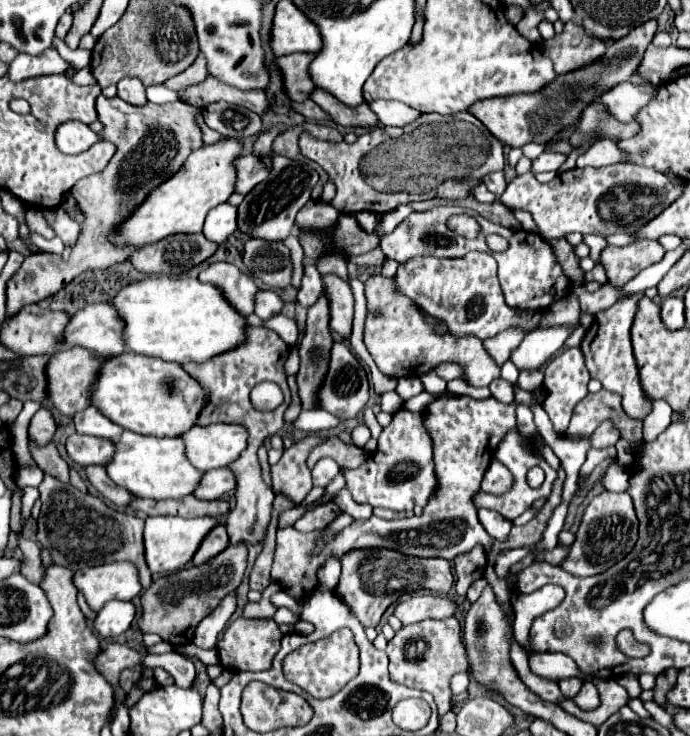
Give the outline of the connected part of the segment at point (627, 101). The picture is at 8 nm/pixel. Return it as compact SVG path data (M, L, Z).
M620 82L608 92L598 96L598 102L606 106L606 112L618 122L634 122L636 114L656 98L658 88L652 84Z

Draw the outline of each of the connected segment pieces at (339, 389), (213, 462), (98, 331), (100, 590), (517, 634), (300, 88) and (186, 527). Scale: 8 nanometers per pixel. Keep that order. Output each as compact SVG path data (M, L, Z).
M334 342L332 348L332 360L330 360L330 370L328 376L318 392L320 398L320 408L332 412L334 416L342 420L356 418L356 414L366 406L368 402L368 378L356 356L350 352L350 348L344 342Z
M208 424L208 426L194 426L184 436L186 442L186 456L188 460L200 468L202 472L222 468L238 460L238 456L248 446L248 430L242 424Z
M112 302L88 304L68 322L64 344L90 348L96 356L118 356L126 350L122 330L124 322Z
M124 560L80 570L74 574L74 584L96 612L110 600L134 600L142 592L136 566Z
M542 586L540 590L532 592L532 594L518 594L512 600L514 606L514 640L518 644L522 644L524 648L530 648L530 626L532 620L540 614L544 614L546 610L556 608L564 598L564 590L560 586Z
M298 52L298 54L286 54L276 60L276 64L282 68L284 74L284 86L286 94L294 102L304 102L310 98L312 90L316 90L316 84L310 78L310 62L316 58L316 54Z
M150 516L144 528L146 562L152 572L178 572L192 562L196 548L202 544L206 534L218 524L212 516L202 518L180 518L180 516Z

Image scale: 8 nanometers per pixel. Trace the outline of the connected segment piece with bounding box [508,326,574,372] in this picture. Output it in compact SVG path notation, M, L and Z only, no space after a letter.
M536 328L534 332L528 332L528 336L520 342L518 348L510 352L510 362L518 370L534 372L542 368L566 342L566 338L572 334L574 328Z

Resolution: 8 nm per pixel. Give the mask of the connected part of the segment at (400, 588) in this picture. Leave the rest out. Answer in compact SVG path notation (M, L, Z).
M358 550L342 558L342 574L336 586L336 594L342 596L348 608L360 616L364 628L368 628L378 626L386 608L402 594L416 592L418 588L448 594L452 584L454 578L450 572L450 562L444 558L408 558L396 550Z

